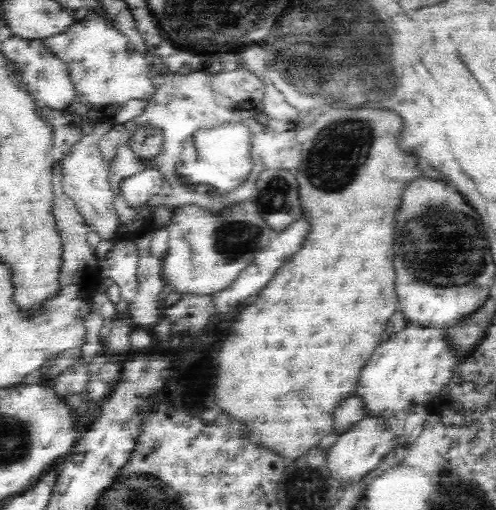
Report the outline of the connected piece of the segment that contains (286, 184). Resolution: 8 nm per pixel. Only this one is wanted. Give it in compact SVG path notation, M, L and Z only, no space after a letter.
M269 168L261 172L251 200L257 202L265 223L277 230L273 234L281 233L293 222L304 218L298 199L298 182L291 171Z

